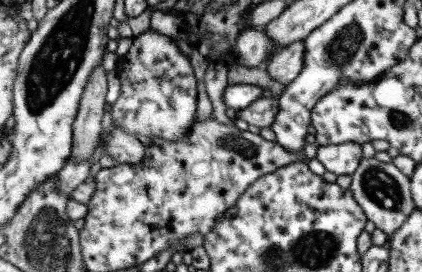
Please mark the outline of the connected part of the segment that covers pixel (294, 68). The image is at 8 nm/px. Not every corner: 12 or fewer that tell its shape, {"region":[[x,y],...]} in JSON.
{"region":[[304,42],[284,46],[265,63],[277,83],[294,81],[304,65]]}

